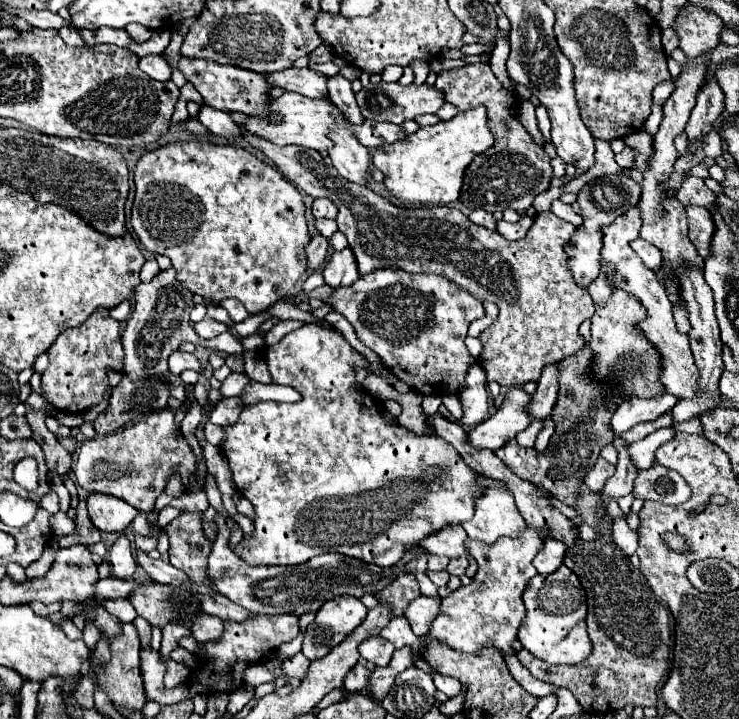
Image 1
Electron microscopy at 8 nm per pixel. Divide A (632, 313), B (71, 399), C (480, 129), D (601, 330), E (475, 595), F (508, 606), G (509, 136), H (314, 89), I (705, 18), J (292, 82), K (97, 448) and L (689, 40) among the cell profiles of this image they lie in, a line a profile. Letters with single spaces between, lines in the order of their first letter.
A D
B
C
E F
G
H J
I L
K

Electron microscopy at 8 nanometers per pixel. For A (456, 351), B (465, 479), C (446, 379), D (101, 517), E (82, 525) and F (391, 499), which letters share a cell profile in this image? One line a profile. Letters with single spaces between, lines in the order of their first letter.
A C
B F
D
E

